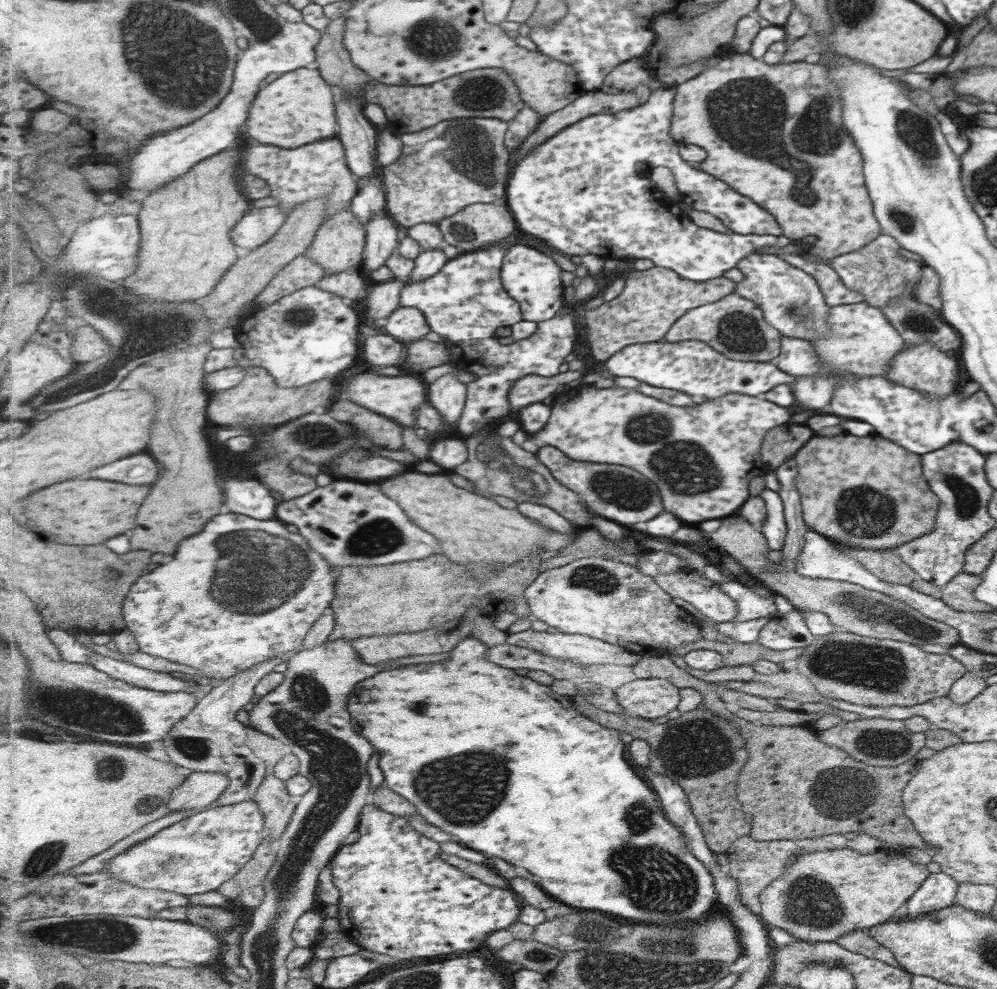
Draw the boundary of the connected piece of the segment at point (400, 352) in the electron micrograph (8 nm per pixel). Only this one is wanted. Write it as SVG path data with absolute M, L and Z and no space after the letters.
M378 332L373 336L364 337L364 352L367 362L375 368L383 366L395 366L402 368L403 363L408 360L406 344L398 341L387 332Z

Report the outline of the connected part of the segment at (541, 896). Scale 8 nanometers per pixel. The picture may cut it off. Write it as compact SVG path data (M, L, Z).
M372 802L363 809L359 832L361 835L357 841L343 845L335 855L329 870L342 896L339 911L335 914L344 928L341 932L363 948L369 944L367 950L371 952L399 960L431 958L453 952L463 954L463 950L477 950L493 932L509 929L518 920L533 926L543 924L547 920L544 910L555 905L553 898L545 894L538 883L515 877L510 881L511 888L525 898L527 905L522 906L509 888L488 885L445 862L440 842L415 830L407 818L381 810Z

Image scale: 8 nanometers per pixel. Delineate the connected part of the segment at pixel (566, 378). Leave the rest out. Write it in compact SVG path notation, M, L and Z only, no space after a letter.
M573 371L557 374L553 378L543 378L537 375L524 376L510 388L509 396L504 397L504 402L511 400L509 408L521 408L521 406L529 406L533 402L543 402L559 386L573 381L577 381L577 376L573 376Z

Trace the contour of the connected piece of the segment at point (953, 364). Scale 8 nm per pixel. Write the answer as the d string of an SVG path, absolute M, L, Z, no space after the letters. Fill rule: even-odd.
M919 341L916 345L902 346L890 360L890 367L884 374L886 379L899 386L918 390L926 396L944 398L957 388L957 360L949 356L949 351L941 352L931 341Z

